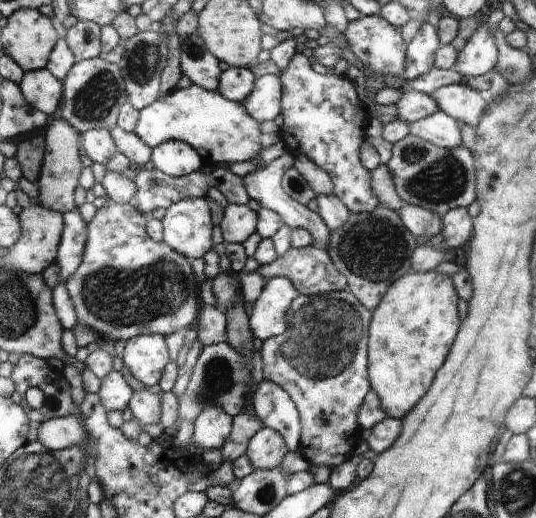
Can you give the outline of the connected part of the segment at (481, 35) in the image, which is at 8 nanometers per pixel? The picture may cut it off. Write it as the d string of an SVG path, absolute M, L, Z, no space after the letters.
M481 24L469 42L458 52L455 68L459 74L477 77L494 68L499 60L496 39L486 24Z

